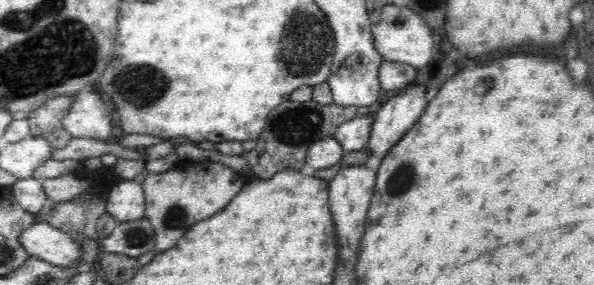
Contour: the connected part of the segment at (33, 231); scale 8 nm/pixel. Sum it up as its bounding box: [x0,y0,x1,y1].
[20,220,82,268]

